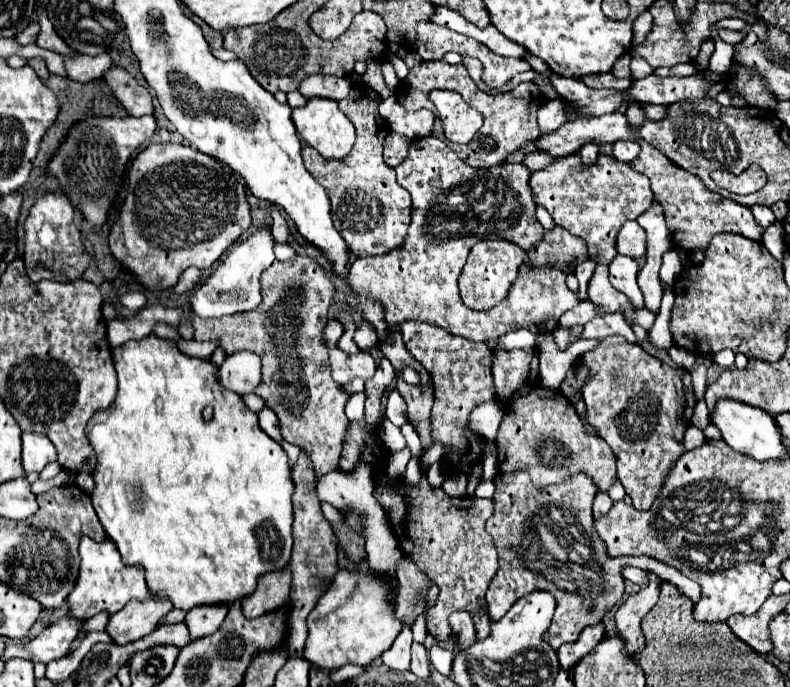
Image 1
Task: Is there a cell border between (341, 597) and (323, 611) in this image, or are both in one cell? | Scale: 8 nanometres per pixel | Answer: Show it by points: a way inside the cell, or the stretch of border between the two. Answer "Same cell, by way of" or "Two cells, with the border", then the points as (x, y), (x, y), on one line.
Same cell, by way of (332, 603)

